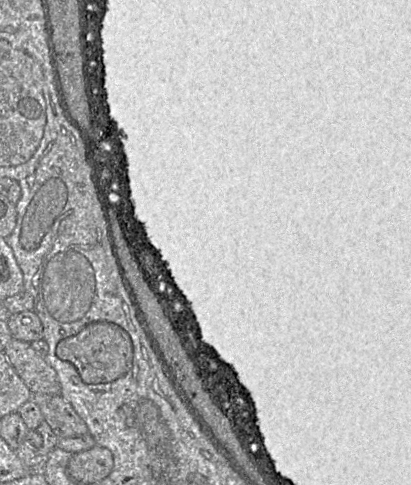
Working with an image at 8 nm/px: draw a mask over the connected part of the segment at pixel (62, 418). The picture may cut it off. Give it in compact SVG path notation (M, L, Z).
M33 394L31 400L38 405L44 420L59 439L88 434L85 422L61 395Z

